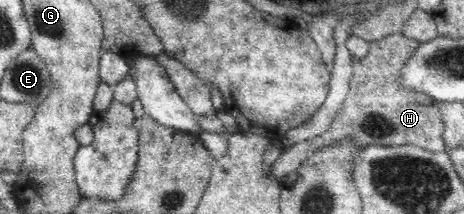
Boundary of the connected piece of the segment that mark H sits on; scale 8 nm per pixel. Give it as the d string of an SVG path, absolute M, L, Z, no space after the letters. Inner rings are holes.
M398 32L378 41L371 41L366 57L351 57L353 70L349 81L349 92L332 120L329 130L321 136L285 148L283 155L271 166L276 179L280 181L294 173L303 161L314 156L321 147L334 145L350 135L360 147L408 144L417 145L433 153L445 152L441 101L424 92L408 90L398 80L406 61L412 57L412 53L420 47L420 44L418 40L410 39Z

